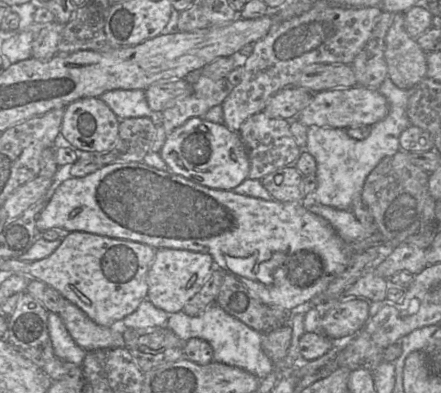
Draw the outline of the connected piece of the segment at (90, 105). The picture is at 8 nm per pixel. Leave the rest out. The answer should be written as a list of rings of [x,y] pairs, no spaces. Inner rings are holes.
[[[99,97],[82,98],[64,109],[61,139],[81,151],[104,152],[118,139],[120,119]]]

